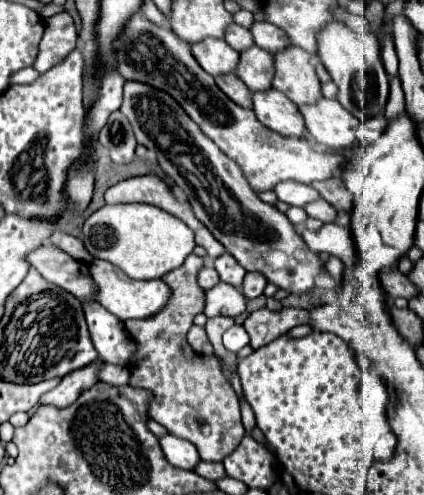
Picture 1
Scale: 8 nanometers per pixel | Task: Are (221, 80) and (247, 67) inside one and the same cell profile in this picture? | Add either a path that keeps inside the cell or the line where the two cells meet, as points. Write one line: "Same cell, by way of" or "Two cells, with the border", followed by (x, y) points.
Two cells, with the border (235, 72), (237, 74), (237, 77), (239, 77), (241, 81), (244, 81), (245, 85), (247, 85), (247, 87), (252, 92)

